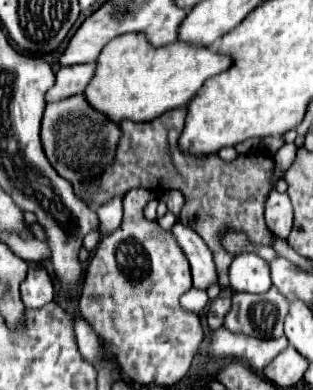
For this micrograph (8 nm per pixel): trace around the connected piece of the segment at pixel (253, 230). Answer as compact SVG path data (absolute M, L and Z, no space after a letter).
M176 107L166 111L154 121L136 123L136 121L122 121L120 127L124 129L124 141L120 141L120 153L116 153L116 165L112 165L112 173L100 181L100 189L88 197L88 193L80 193L80 197L88 205L102 205L110 201L114 195L124 195L132 187L146 187L146 189L178 189L186 197L186 205L180 213L180 223L192 227L210 247L218 271L218 283L222 289L228 287L228 265L232 263L232 255L226 253L220 245L220 233L224 227L242 229L252 241L270 245L272 233L266 229L264 223L264 201L270 185L270 175L274 169L272 157L260 157L260 153L238 155L234 161L222 161L218 155L190 155L180 149L178 139L184 131L186 123L186 109Z

